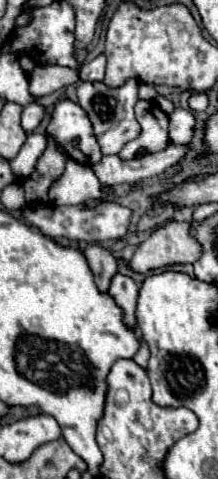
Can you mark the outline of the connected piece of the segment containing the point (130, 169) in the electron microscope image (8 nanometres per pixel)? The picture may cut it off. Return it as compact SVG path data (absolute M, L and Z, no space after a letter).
M168 145L164 151L144 157L134 157L128 161L120 159L118 155L104 155L102 161L92 165L92 171L102 185L138 183L148 177L162 175L166 169L176 165L184 153L186 145Z

